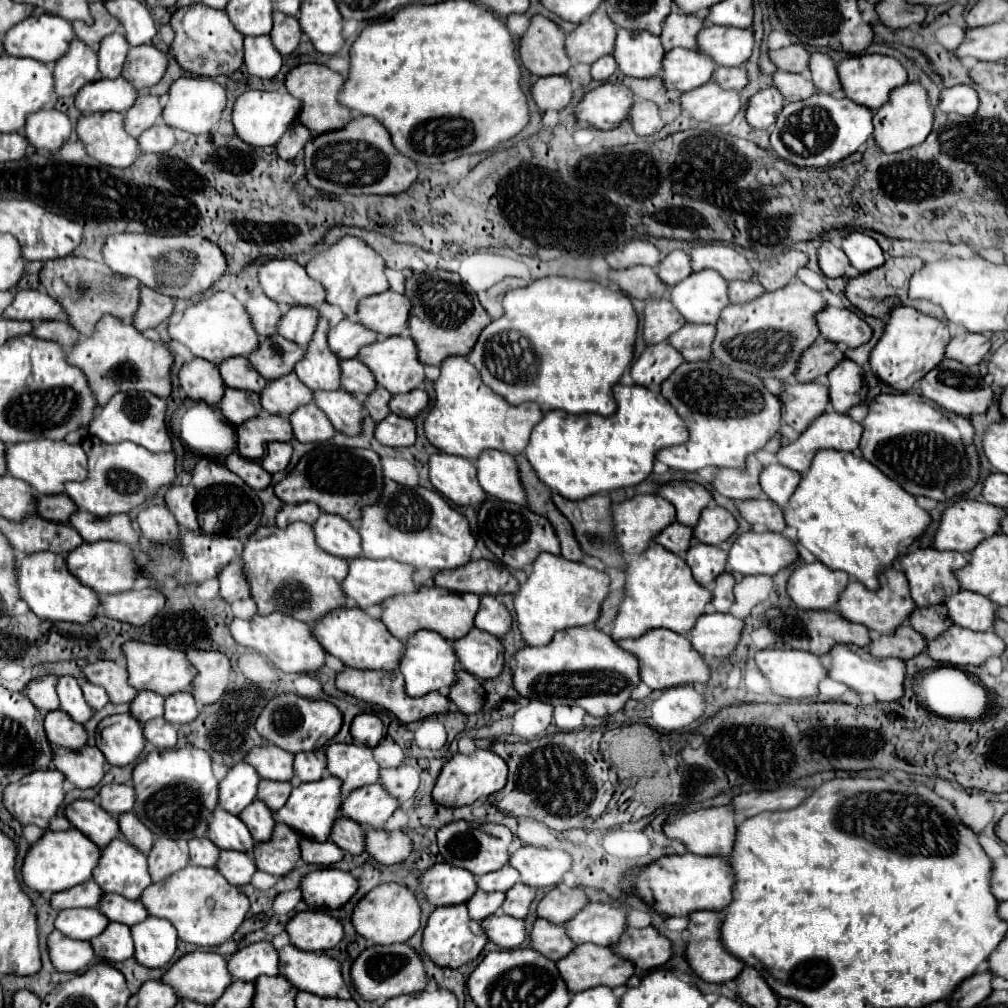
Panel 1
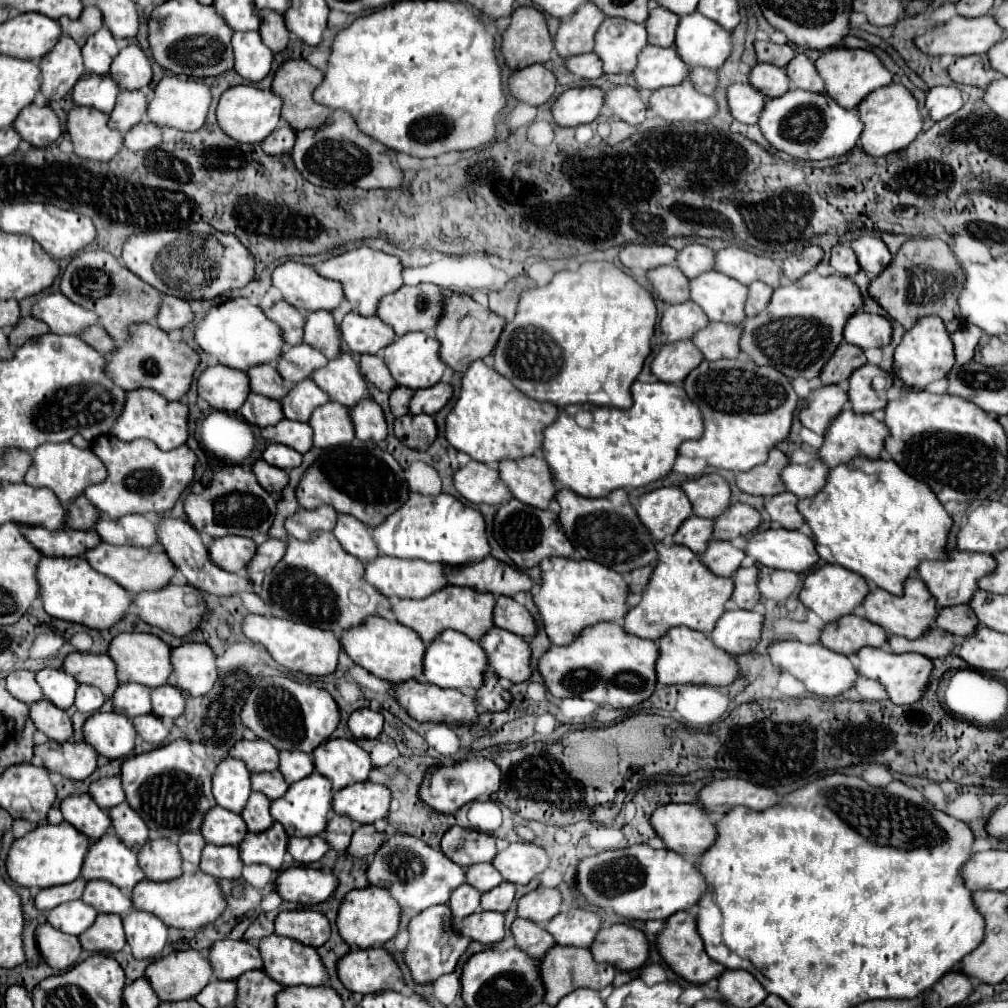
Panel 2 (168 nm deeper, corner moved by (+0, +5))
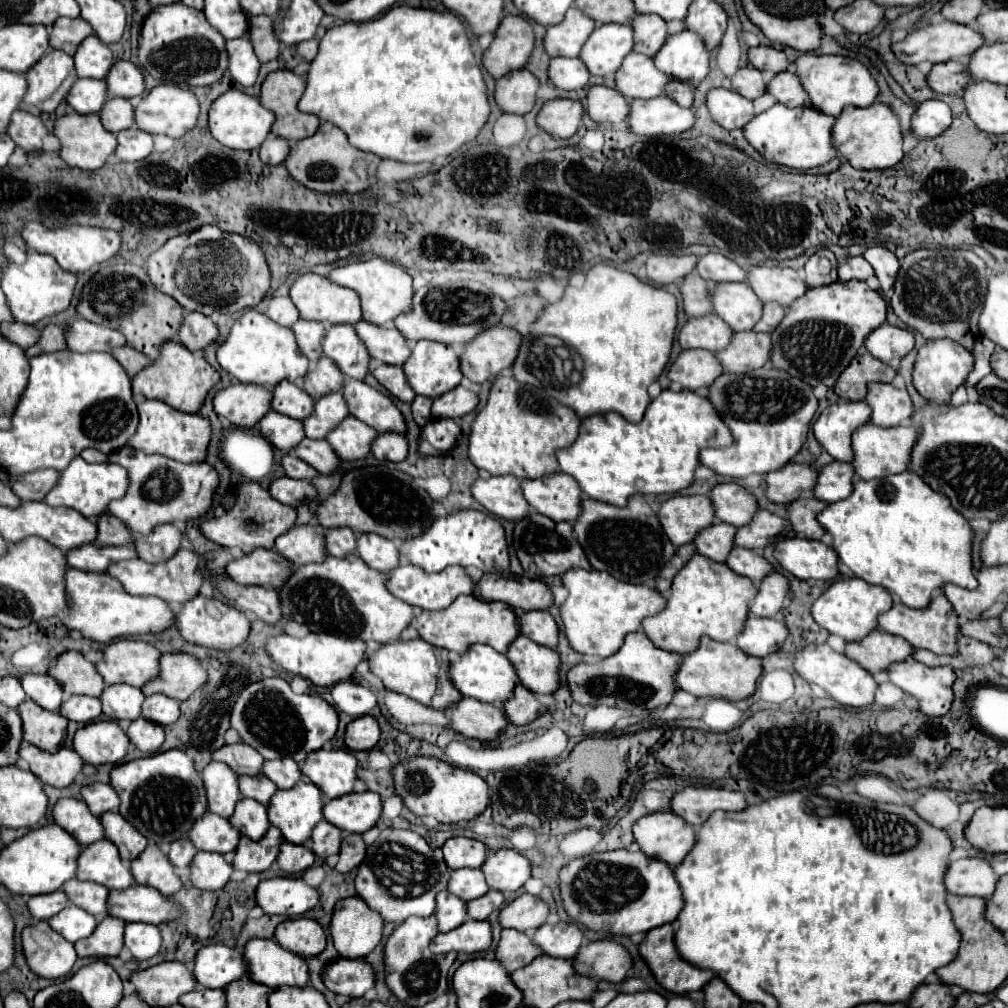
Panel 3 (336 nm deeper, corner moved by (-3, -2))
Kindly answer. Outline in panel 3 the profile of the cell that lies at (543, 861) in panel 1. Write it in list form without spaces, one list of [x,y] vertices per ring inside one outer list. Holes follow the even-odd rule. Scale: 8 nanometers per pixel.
[[[498,850],[482,866],[488,886],[498,892],[516,892],[532,876],[532,862],[516,850]]]

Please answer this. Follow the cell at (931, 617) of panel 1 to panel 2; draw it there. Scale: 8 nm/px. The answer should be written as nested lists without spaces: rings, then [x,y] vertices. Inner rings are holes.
[[[957,605],[957,607],[945,607],[939,611],[937,625],[953,635],[969,637],[979,629],[979,621],[969,605]]]

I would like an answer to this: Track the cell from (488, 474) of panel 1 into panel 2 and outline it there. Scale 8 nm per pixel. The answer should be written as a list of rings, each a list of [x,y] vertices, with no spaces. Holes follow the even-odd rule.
[[[537,455],[517,461],[501,461],[499,475],[509,485],[513,497],[529,503],[531,507],[547,509],[549,501],[557,493],[549,465]]]

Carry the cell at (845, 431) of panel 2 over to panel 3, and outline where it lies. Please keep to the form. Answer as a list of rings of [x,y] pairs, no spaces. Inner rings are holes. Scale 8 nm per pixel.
[[[866,422],[852,434],[852,452],[854,460],[850,462],[856,476],[862,480],[884,478],[898,472],[904,472],[910,462],[910,450],[918,438],[918,430],[914,426],[896,426],[896,428],[880,428],[872,422]]]

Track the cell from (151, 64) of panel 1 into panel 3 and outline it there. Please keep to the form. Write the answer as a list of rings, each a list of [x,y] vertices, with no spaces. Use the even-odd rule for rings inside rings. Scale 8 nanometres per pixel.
[[[118,60],[108,72],[106,84],[108,84],[108,98],[130,100],[134,96],[142,96],[146,90],[140,68],[130,60]]]

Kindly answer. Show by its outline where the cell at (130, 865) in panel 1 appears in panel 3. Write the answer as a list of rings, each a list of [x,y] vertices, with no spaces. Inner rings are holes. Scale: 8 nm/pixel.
[[[98,840],[82,850],[76,878],[98,882],[110,890],[126,890],[134,884],[130,868],[120,860],[116,846],[108,840]]]

